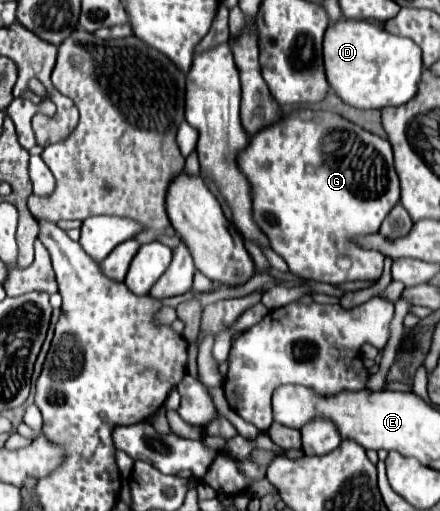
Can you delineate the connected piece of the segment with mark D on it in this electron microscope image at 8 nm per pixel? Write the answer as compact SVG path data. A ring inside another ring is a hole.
M338 20L324 34L324 70L326 80L342 102L358 108L402 106L414 98L420 74L424 70L422 52L412 40L384 32L380 24L366 20Z

